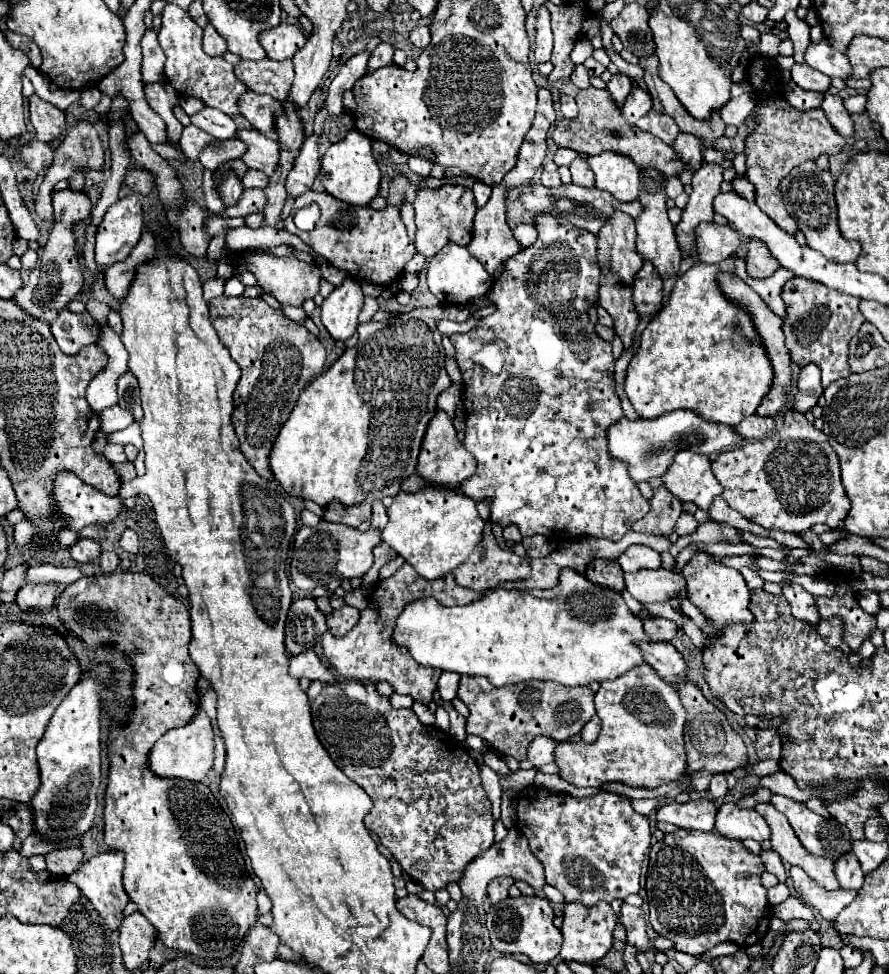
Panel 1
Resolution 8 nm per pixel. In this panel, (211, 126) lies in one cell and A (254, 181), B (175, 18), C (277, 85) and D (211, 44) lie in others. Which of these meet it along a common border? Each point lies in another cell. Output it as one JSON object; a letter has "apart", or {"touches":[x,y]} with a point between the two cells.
{"A":"apart","B":{"touches":[219,109]},"C":"apart","D":"apart"}

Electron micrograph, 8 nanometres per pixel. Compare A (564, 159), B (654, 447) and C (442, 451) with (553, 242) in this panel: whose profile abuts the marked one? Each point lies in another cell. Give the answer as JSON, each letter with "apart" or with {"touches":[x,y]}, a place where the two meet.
{"A":"apart","B":{"touches":[616,457]},"C":{"touches":[475,461]}}

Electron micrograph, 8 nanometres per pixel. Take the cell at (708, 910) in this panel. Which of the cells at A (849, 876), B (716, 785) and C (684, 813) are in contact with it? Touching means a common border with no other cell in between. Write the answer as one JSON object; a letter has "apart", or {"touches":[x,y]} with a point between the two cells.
{"A":"apart","B":"apart","C":{"touches":[695,830]}}

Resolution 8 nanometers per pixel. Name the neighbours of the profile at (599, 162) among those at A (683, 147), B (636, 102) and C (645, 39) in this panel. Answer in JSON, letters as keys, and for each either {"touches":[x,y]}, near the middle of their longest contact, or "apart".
{"A":"apart","B":"apart","C":"apart"}

